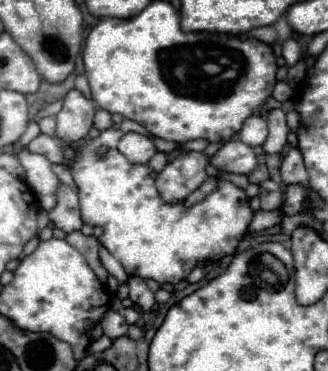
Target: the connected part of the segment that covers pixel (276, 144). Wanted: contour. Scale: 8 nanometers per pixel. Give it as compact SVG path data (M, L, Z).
M272 109L268 115L268 139L264 141L264 153L282 153L286 147L288 137L288 125L286 125L286 113L284 109Z

